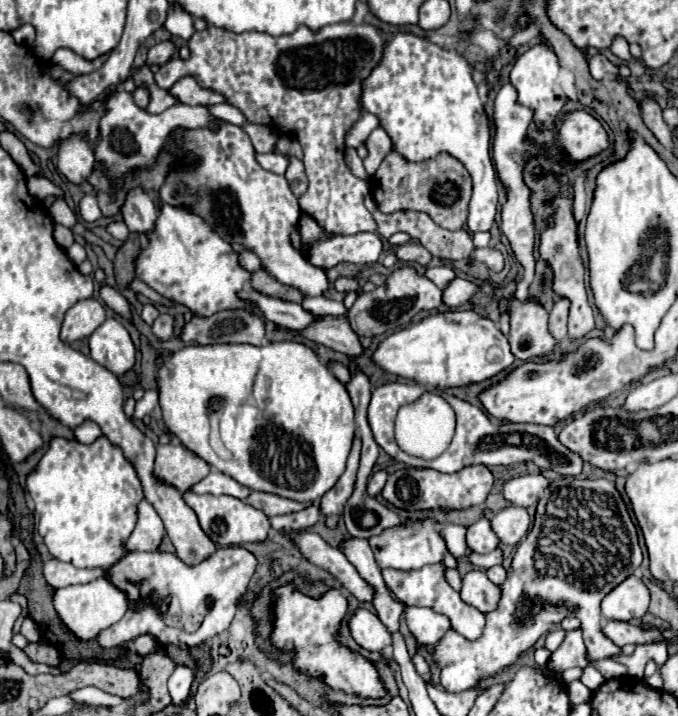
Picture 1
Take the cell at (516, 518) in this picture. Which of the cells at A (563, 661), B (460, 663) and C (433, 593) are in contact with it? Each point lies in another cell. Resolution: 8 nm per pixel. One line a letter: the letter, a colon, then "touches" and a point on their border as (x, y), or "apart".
A: apart
B: touches (525, 536)
C: apart

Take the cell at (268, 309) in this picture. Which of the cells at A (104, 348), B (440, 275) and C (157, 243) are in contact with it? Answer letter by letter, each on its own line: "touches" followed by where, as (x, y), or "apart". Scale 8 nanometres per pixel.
A: apart
B: apart
C: touches (247, 298)

